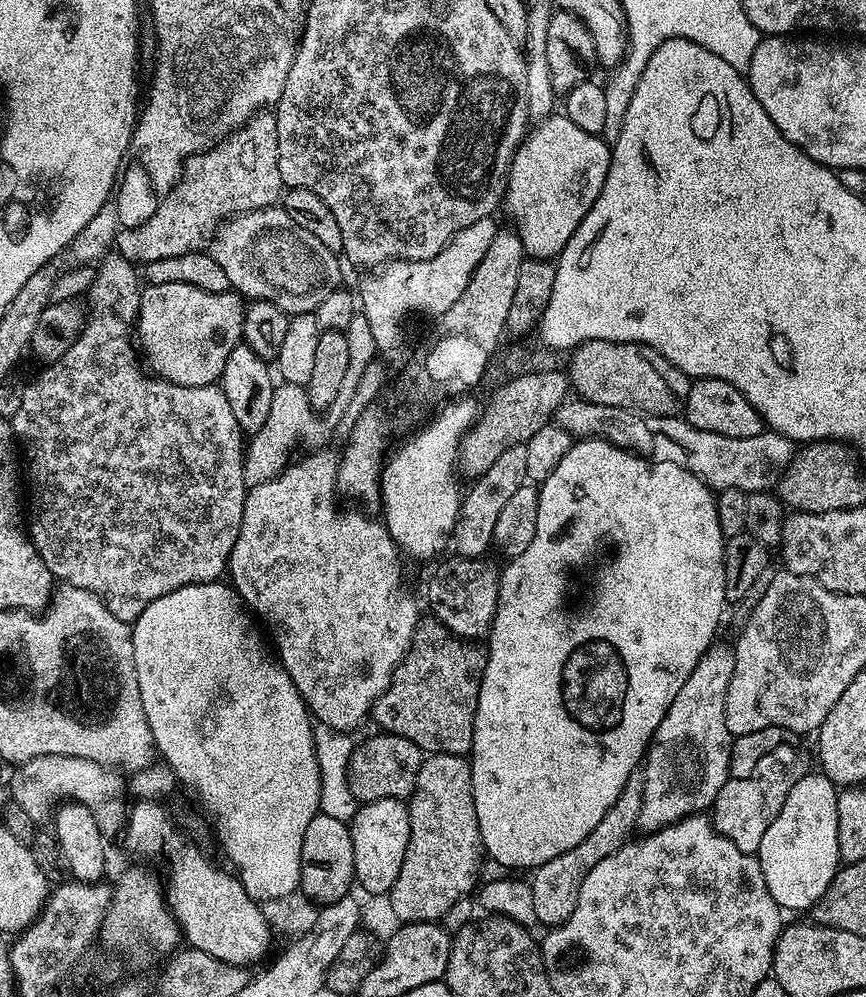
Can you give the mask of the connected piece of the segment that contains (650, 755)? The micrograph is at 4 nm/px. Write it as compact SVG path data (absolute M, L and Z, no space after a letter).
M713 642L702 654L698 666L686 678L686 686L678 690L674 702L666 710L662 722L658 726L652 743L642 761L642 810L639 827L645 833L656 832L688 816L704 814L711 809L718 798L722 786L730 779L730 750L734 739L732 731L726 726L726 690L730 686L730 678L734 678L734 658L736 649L731 643Z

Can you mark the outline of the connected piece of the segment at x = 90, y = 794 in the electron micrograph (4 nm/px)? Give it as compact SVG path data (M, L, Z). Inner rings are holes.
M46 754L30 758L30 762L19 765L12 776L11 803L22 806L38 826L53 819L54 809L61 802L75 802L86 806L94 814L105 837L119 833L126 823L130 811L130 800L126 795L126 780L119 771L111 767L90 762L86 758L74 758L62 754Z

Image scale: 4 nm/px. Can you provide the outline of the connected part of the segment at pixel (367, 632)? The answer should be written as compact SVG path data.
M312 450L309 456L301 460L293 459L291 463L281 469L276 476L270 478L261 485L249 487L248 497L242 510L242 522L238 530L238 536L234 546L228 555L228 566L226 569L227 579L231 587L244 601L245 605L257 617L268 623L272 636L276 639L274 643L278 659L284 669L290 674L294 686L300 691L304 703L308 705L308 711L323 727L332 728L336 732L348 732L363 722L372 711L372 703L392 684L392 675L398 665L405 663L406 657L413 647L414 637L418 631L416 624L416 600L404 589L404 580L400 577L400 560L402 553L388 533L388 528L379 519L371 520L359 507L340 508L336 501L338 489L336 487L336 470L338 467L338 456L329 450Z

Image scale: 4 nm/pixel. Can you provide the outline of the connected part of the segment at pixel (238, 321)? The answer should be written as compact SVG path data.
M185 283L148 284L140 295L136 338L141 351L148 352L149 369L155 375L184 386L216 384L230 350L244 339L245 312L245 299L234 290L212 292Z

